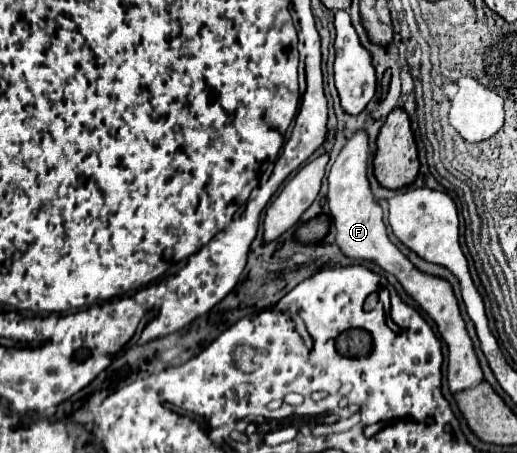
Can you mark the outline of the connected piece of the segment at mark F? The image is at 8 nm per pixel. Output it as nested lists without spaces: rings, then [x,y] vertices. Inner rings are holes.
[[[364,129],[356,131],[352,139],[344,145],[340,155],[336,157],[330,175],[328,175],[328,207],[332,225],[336,229],[336,243],[340,245],[342,253],[356,261],[376,261],[384,271],[398,277],[402,287],[418,301],[418,305],[436,321],[440,335],[448,343],[448,385],[452,393],[476,387],[482,379],[482,367],[474,349],[474,341],[468,335],[466,321],[460,313],[458,299],[454,295],[452,283],[434,277],[428,273],[422,273],[414,267],[414,263],[390,241],[386,225],[382,221],[382,207],[372,195],[370,181],[368,181],[368,133]]]

